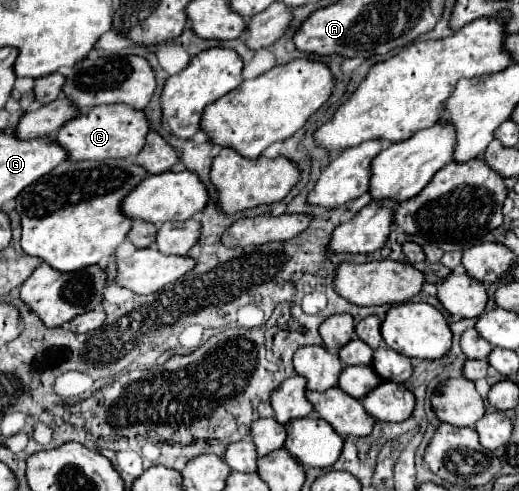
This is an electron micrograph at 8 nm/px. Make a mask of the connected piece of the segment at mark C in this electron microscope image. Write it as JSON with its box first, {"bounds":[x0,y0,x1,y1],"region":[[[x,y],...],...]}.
{"bounds":[55,105,151,161],"region":[[[99,105],[93,107],[91,111],[83,111],[79,117],[63,125],[55,139],[59,145],[67,149],[69,159],[103,161],[103,159],[135,157],[143,149],[149,131],[151,123],[143,111],[137,111],[131,105]]]}

